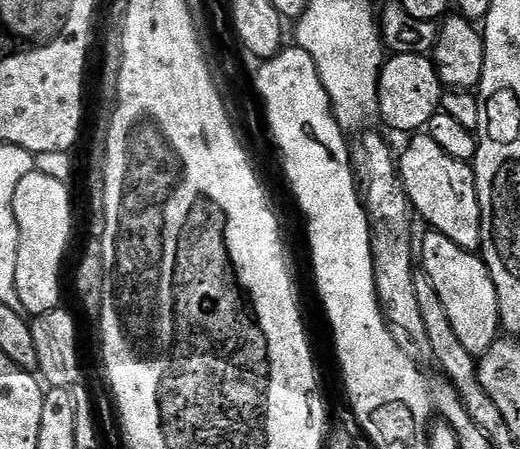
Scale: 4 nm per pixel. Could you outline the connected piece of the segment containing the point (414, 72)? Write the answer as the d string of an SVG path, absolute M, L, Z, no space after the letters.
M392 54L381 73L381 117L392 130L420 132L441 109L442 83L435 61L423 54Z

